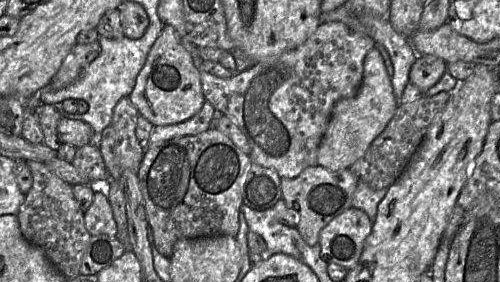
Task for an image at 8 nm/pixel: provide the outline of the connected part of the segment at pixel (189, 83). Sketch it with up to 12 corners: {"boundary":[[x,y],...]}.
{"boundary":[[163,26],[129,99],[153,126],[203,106],[200,73]]}

